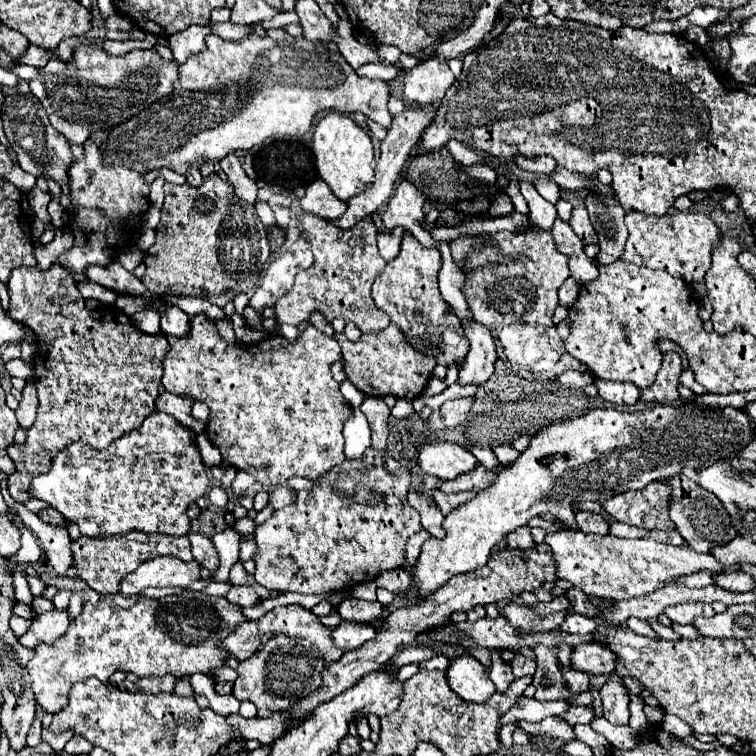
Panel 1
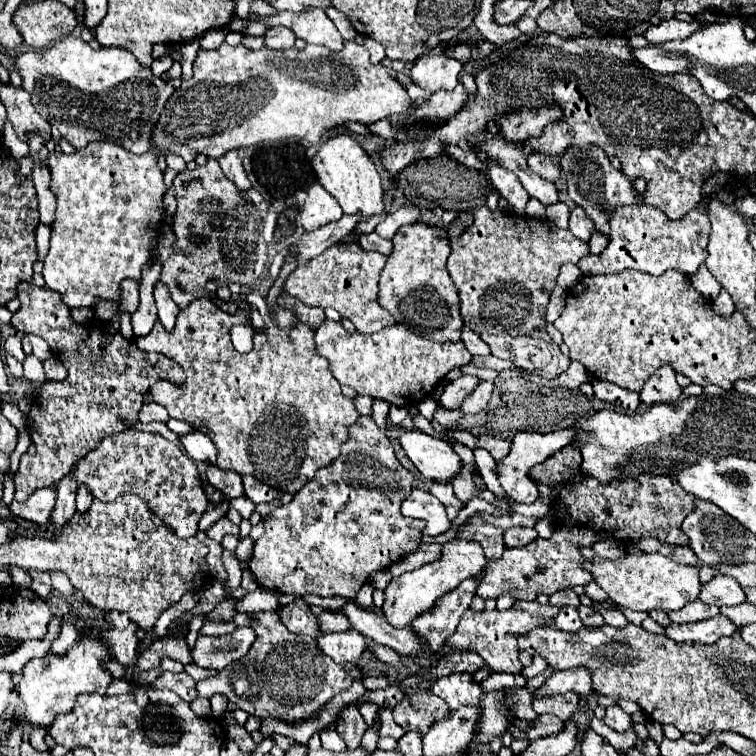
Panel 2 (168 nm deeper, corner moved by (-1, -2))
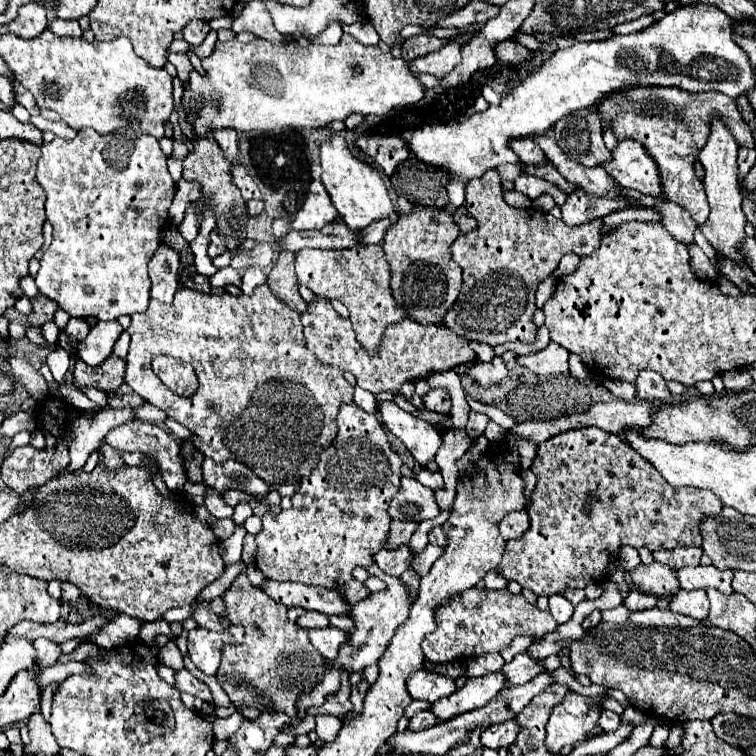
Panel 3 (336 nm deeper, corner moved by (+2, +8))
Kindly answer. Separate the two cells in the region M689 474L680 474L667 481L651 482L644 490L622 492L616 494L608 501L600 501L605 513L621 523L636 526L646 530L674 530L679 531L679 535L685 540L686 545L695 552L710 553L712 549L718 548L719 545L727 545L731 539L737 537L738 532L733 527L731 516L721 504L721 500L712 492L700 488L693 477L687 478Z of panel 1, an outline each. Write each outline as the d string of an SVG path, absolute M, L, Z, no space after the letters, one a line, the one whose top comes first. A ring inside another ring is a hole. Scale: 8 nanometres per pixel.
M680 474L667 479L672 489L669 516L689 548L695 552L710 553L719 545L729 544L731 539L737 537L738 532L733 527L731 516L721 504L721 500L712 492L700 488L693 477L687 478L688 476L689 474Z
M667 481L651 482L644 490L622 492L608 501L600 501L605 513L621 523L636 526L646 530L674 530L675 523L669 516L668 508L671 505L672 489Z

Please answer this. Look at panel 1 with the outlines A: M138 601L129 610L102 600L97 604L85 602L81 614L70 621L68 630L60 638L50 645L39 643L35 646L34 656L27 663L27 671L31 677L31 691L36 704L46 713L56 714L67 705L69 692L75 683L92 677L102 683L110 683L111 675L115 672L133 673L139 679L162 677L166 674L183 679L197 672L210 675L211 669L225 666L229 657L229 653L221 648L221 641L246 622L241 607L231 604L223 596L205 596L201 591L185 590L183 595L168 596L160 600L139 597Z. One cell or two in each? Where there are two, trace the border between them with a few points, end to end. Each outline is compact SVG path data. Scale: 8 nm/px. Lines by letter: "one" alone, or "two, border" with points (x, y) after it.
A: one

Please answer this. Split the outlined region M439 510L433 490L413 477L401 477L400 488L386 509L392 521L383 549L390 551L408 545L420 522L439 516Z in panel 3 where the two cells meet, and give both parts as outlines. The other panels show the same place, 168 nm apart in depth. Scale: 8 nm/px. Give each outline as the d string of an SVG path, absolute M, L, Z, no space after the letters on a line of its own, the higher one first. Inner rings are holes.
M401 477L397 494L389 501L386 512L392 520L421 522L439 516L440 508L434 499L434 491L426 488L413 477Z
M392 520L389 525L389 535L386 536L385 543L383 543L383 549L390 551L408 545L419 524L420 522L413 520Z

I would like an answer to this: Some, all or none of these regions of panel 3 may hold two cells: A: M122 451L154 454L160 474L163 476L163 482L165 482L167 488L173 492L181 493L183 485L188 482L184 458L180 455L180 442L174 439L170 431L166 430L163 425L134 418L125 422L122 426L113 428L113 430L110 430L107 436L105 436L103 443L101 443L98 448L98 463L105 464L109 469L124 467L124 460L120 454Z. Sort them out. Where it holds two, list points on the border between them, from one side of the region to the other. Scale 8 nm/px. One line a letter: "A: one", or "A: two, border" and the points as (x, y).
A: one

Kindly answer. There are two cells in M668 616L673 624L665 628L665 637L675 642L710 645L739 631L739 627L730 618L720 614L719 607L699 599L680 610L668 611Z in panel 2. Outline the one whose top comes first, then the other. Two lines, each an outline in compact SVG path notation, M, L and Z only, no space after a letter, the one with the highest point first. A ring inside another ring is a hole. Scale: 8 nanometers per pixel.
M699 599L683 606L680 610L668 611L670 620L675 624L698 622L707 618L714 618L718 614L720 614L719 607L706 604L706 602Z
M722 614L698 622L684 624L670 624L665 628L665 637L675 642L699 642L700 644L714 644L720 638L733 636L739 631L730 618Z

